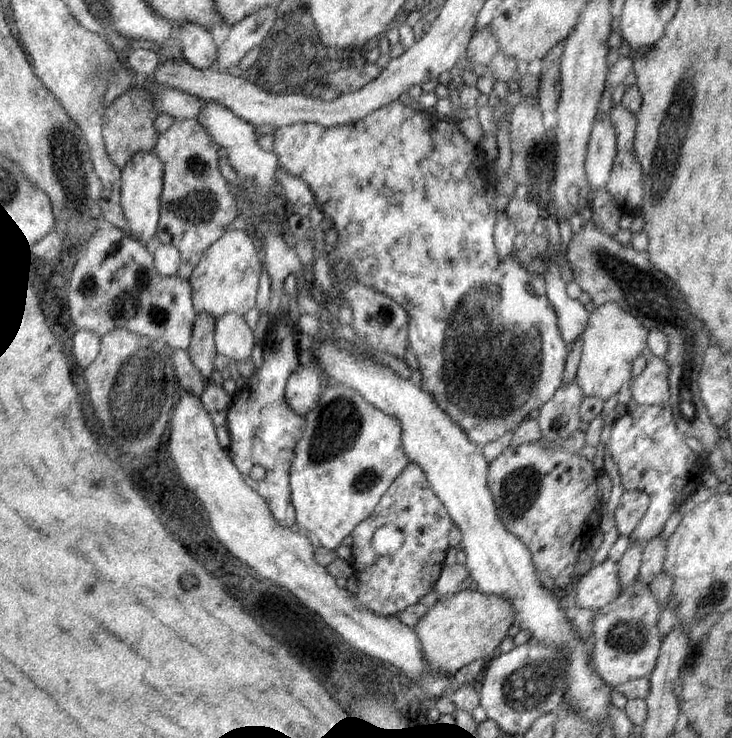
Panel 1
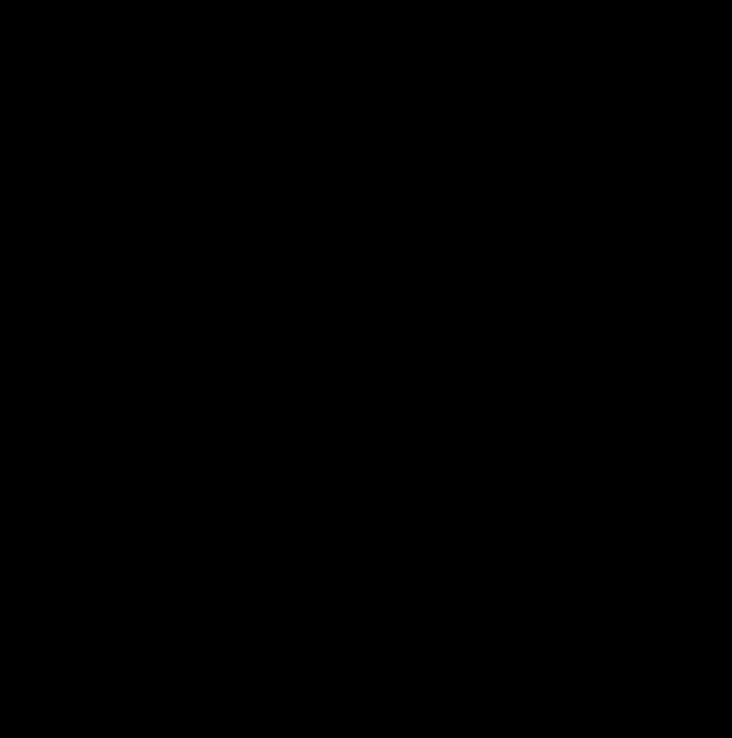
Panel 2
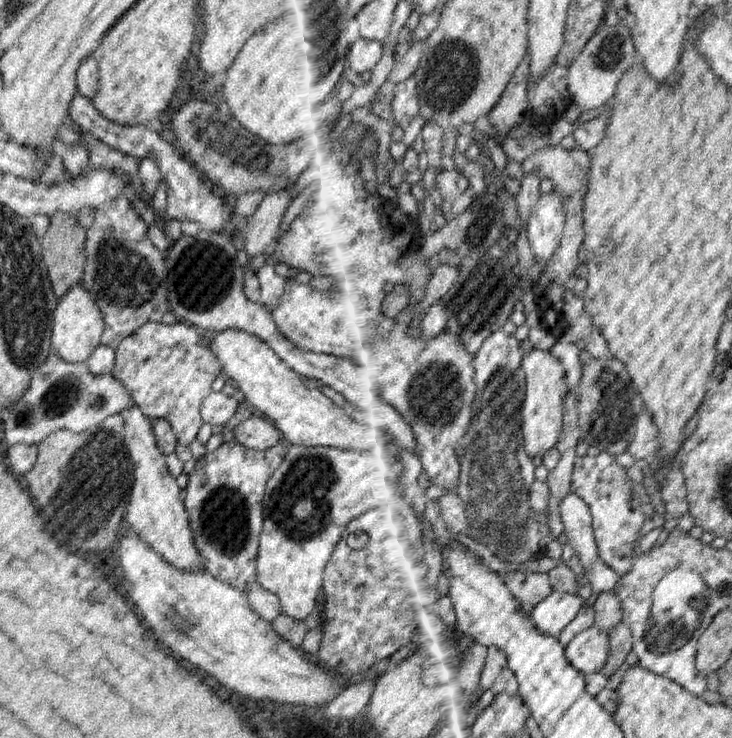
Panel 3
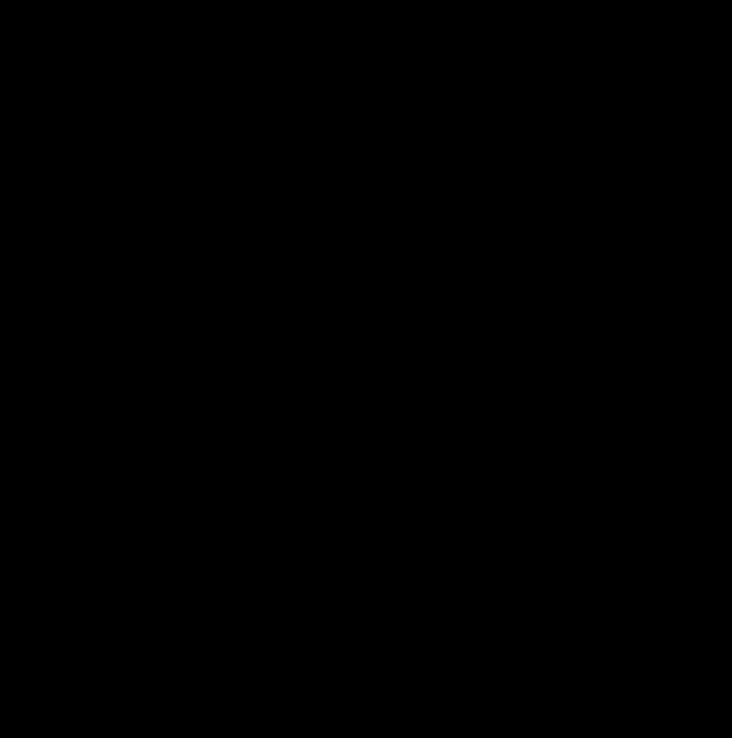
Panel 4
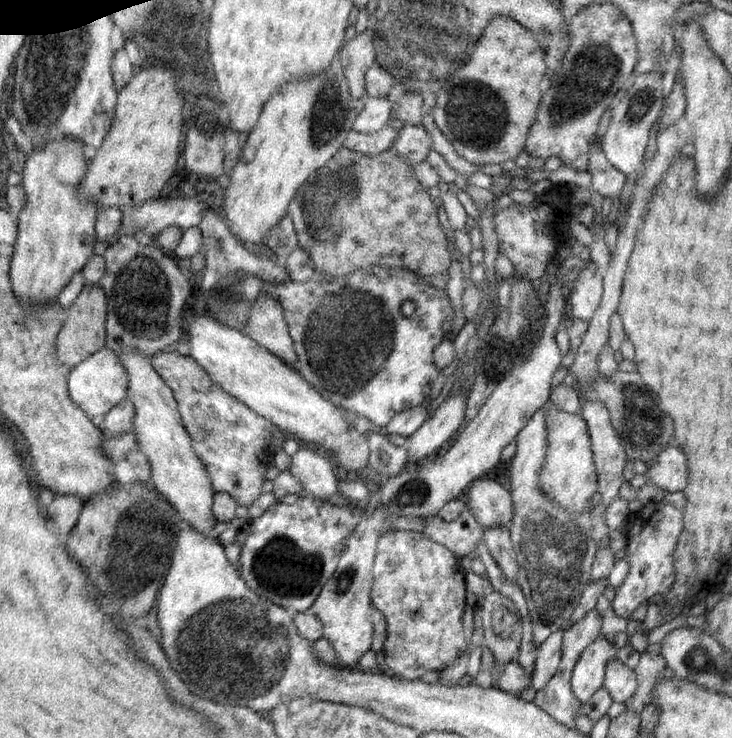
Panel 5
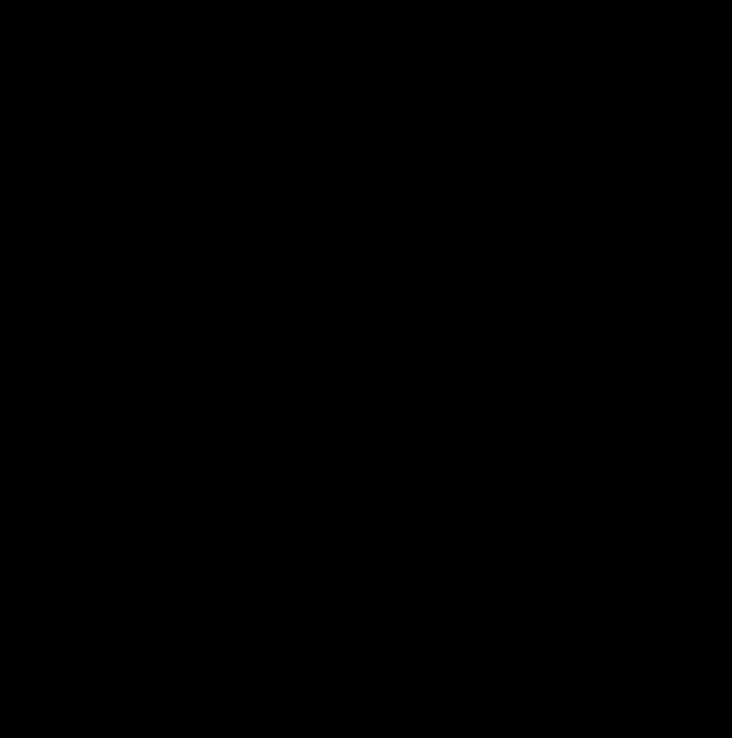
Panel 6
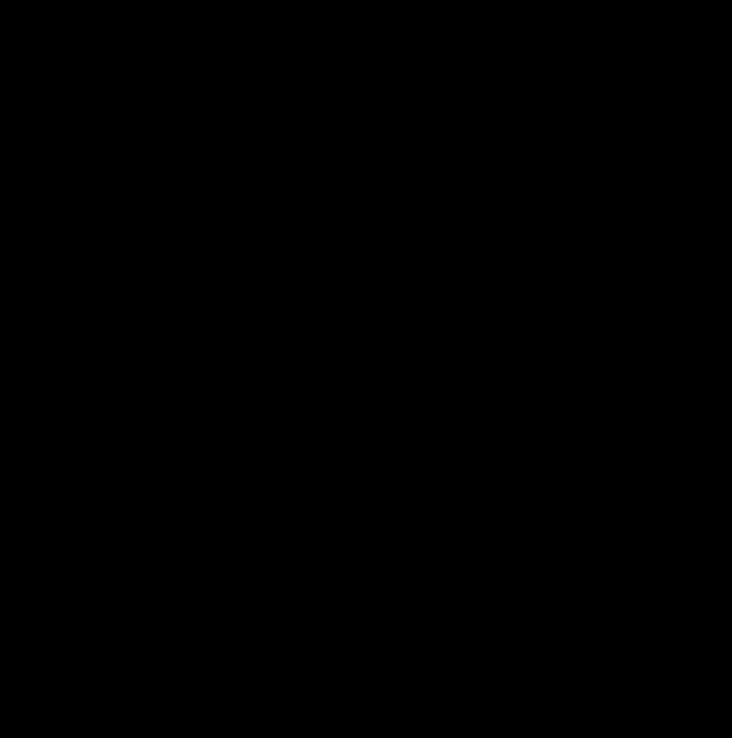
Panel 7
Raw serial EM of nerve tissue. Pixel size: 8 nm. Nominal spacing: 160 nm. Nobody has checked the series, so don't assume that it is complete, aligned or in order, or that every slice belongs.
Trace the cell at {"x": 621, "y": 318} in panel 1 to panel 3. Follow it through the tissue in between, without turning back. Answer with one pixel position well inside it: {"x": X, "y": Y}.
{"x": 546, "y": 386}

